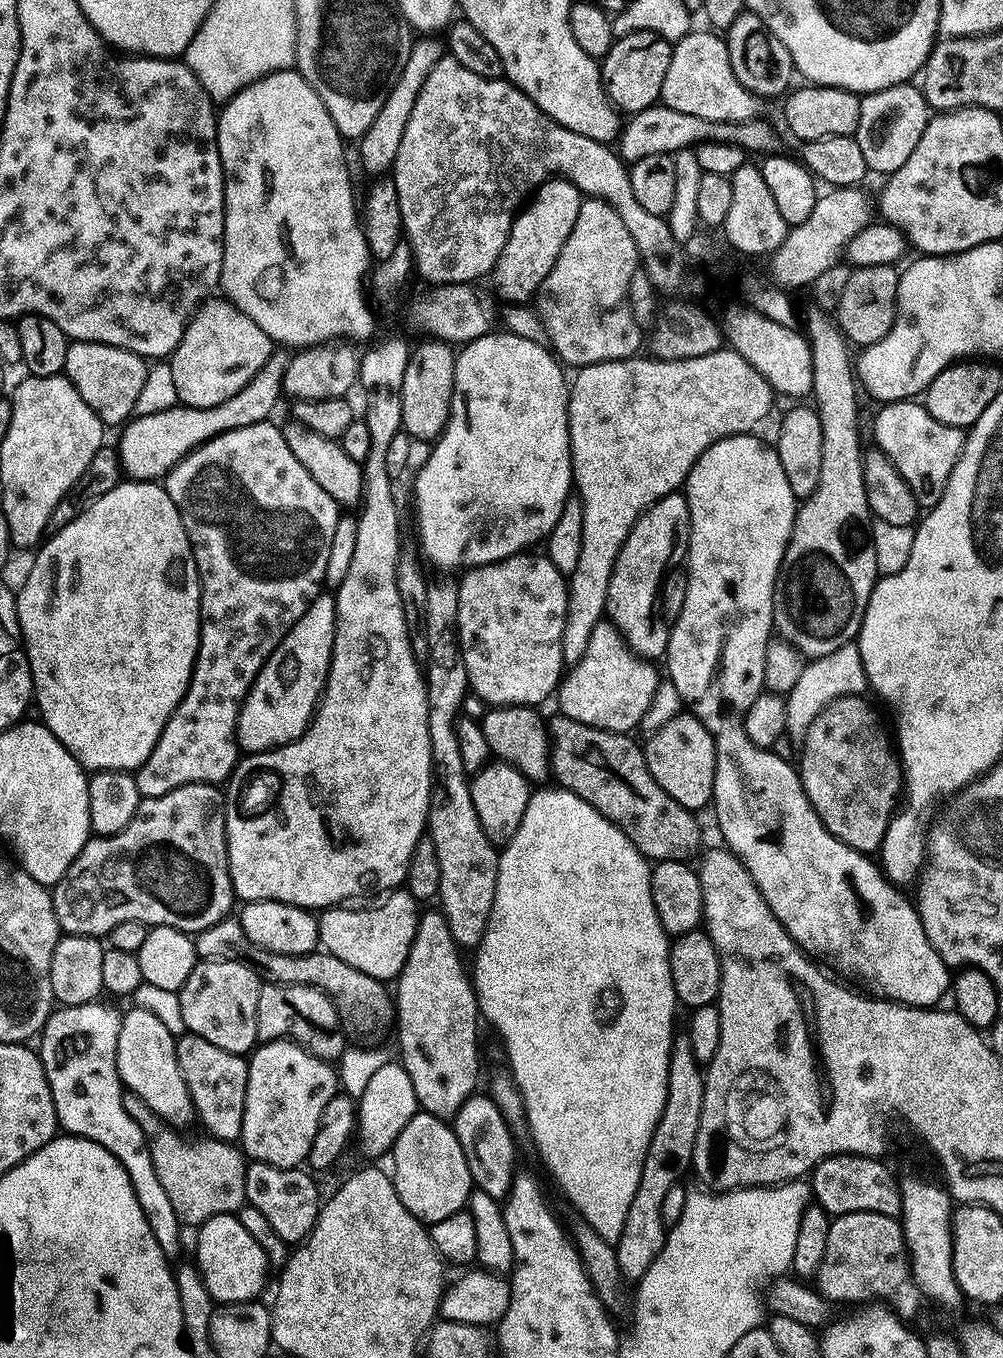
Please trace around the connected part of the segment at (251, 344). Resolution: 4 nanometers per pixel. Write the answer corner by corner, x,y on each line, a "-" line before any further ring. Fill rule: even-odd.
208,300
201,305
188,324
182,343
169,361
170,374
174,378
174,388
179,398
177,401
187,408
214,409
232,401
238,394
247,390
274,355
272,339
244,311
228,300
212,304
213,302

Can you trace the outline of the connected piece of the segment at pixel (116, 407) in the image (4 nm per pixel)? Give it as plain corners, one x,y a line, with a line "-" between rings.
76,342
68,350
66,374
86,398
88,405
100,416
109,429
127,425
137,415
136,407
144,396
148,384
148,364
145,357
125,348
112,348
109,344

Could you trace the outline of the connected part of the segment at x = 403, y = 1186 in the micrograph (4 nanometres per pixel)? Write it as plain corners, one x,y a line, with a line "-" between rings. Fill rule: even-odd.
427,1114
415,1116
410,1126
406,1126
406,1130
402,1130
396,1139
390,1160
396,1163
394,1179
398,1198
402,1198
402,1206
406,1206
406,1210
410,1210
410,1214
414,1214
421,1224
431,1226
446,1222
446,1218
469,1207
474,1190
470,1182
472,1170
468,1166
470,1156
445,1121

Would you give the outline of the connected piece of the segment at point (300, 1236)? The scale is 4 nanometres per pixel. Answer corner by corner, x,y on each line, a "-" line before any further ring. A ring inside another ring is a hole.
253,1163
248,1172
248,1201
260,1208
259,1215
274,1226
278,1236
289,1246
303,1245
322,1219
320,1192
300,1168
271,1168
269,1164

